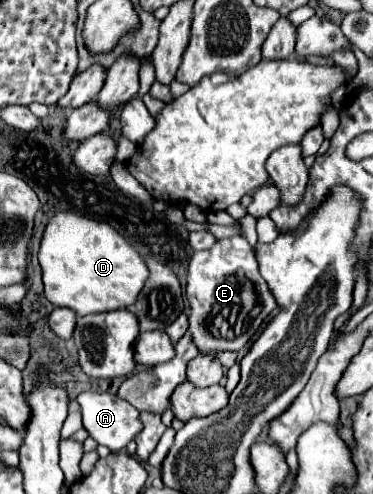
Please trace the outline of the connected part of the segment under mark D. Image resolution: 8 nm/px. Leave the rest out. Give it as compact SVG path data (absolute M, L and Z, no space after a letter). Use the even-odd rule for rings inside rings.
M60 211L48 221L38 261L46 299L54 307L76 311L80 317L130 307L150 275L144 259L116 229L70 211Z

